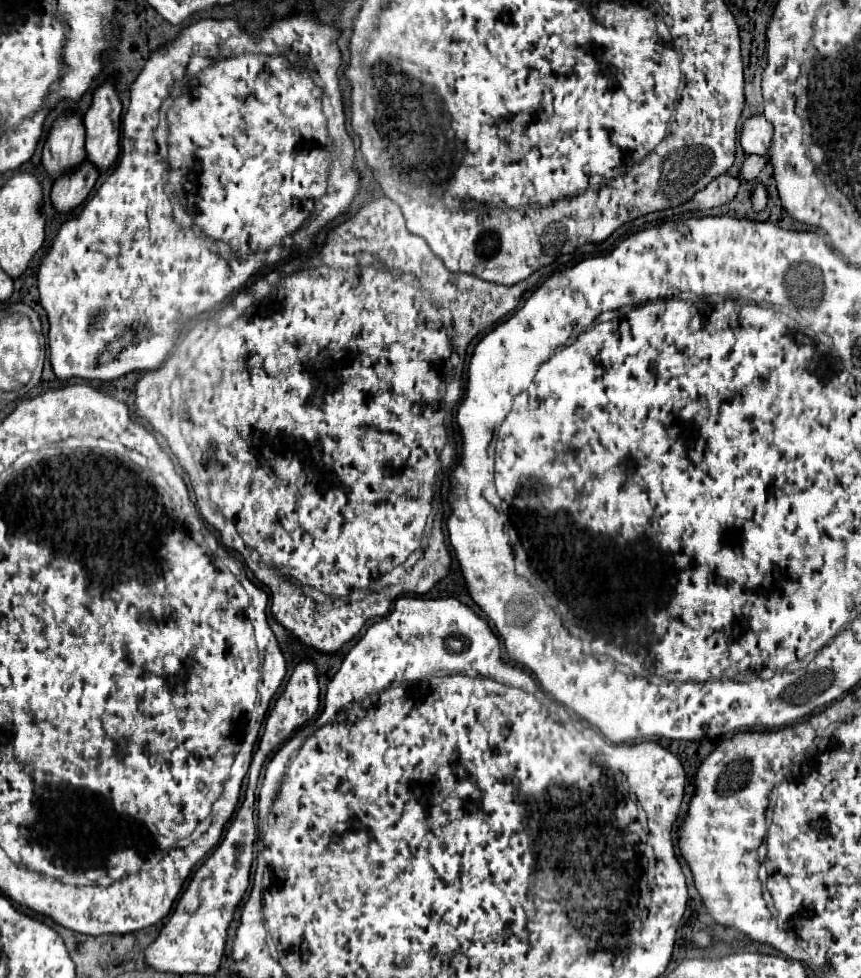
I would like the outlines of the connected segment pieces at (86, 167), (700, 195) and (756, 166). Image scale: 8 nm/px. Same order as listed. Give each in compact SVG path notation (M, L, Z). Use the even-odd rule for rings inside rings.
M83 162L77 172L61 176L51 190L53 208L59 214L69 214L81 206L97 182L97 168L91 162Z
M721 174L705 190L697 192L689 202L685 202L683 210L693 212L693 210L709 210L715 206L723 206L735 198L737 188L739 188L737 178L733 178L729 174Z
M747 156L747 160L743 162L743 166L739 170L739 180L741 182L753 182L765 164L767 164L767 160L761 156Z

